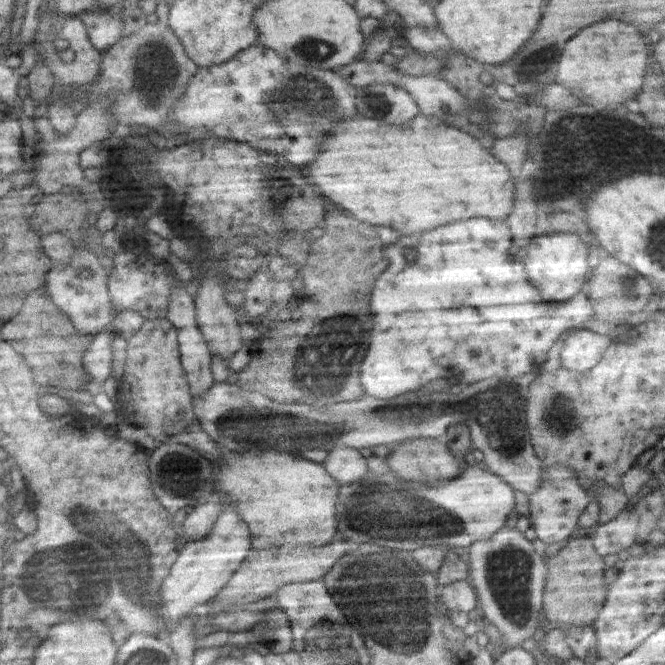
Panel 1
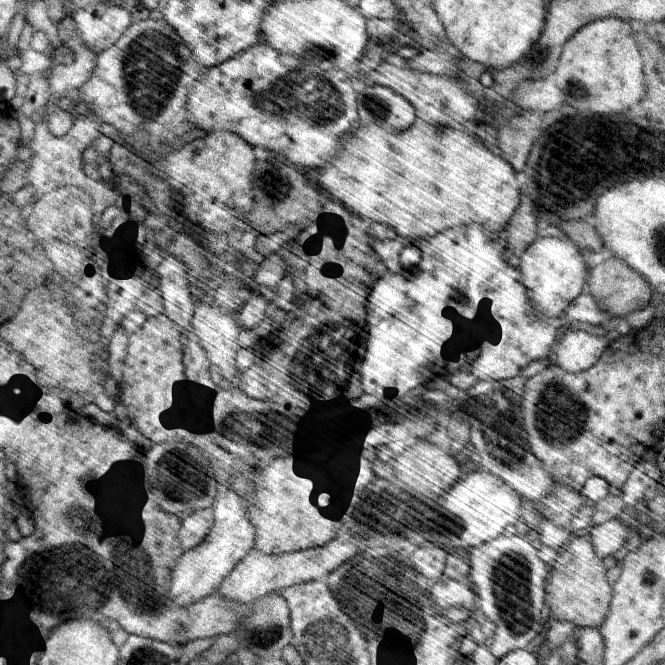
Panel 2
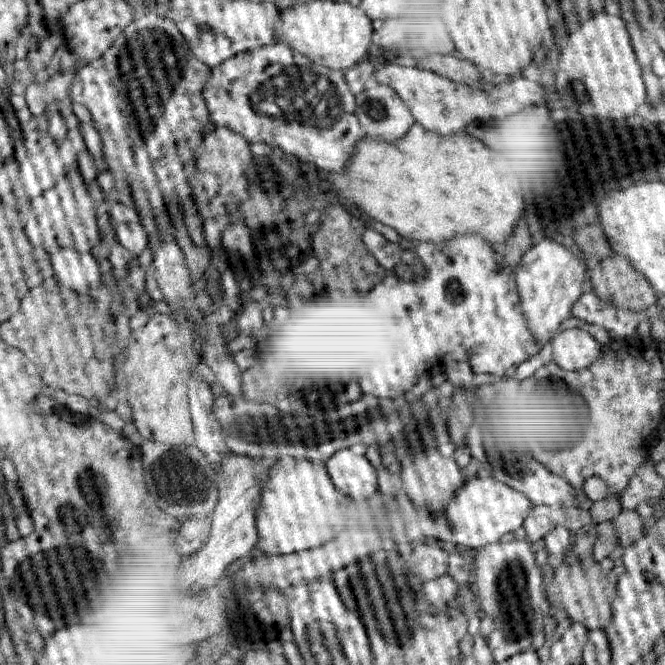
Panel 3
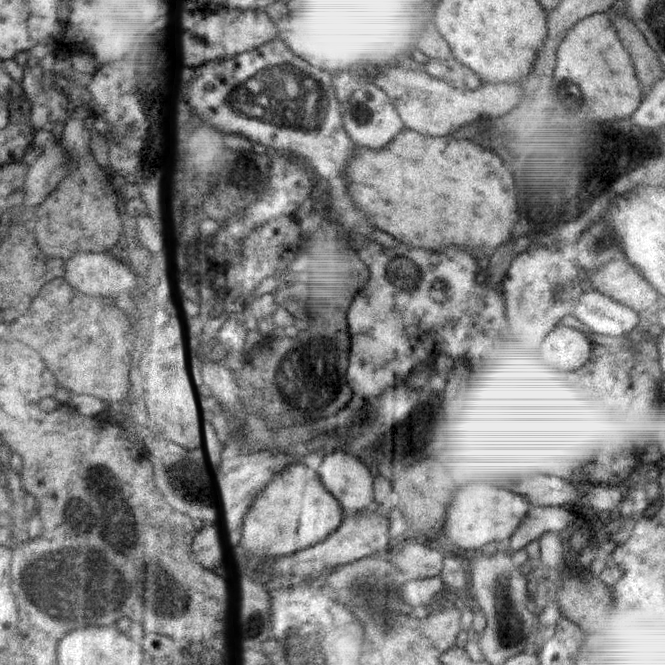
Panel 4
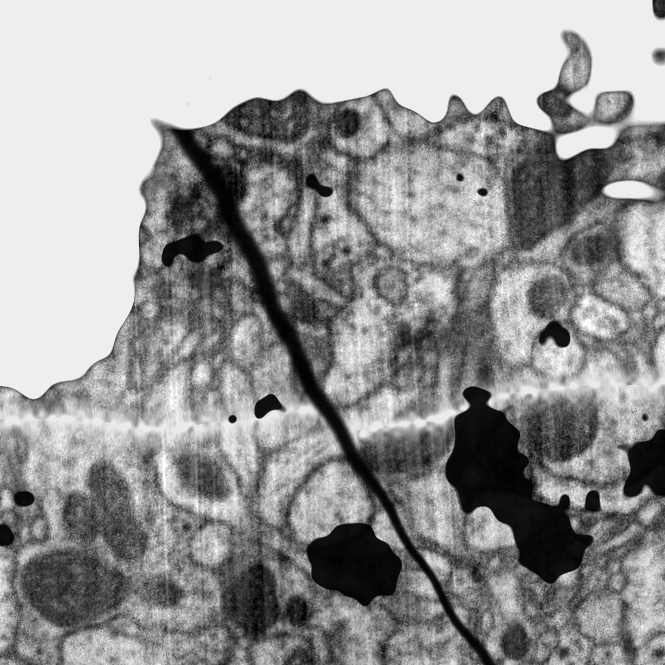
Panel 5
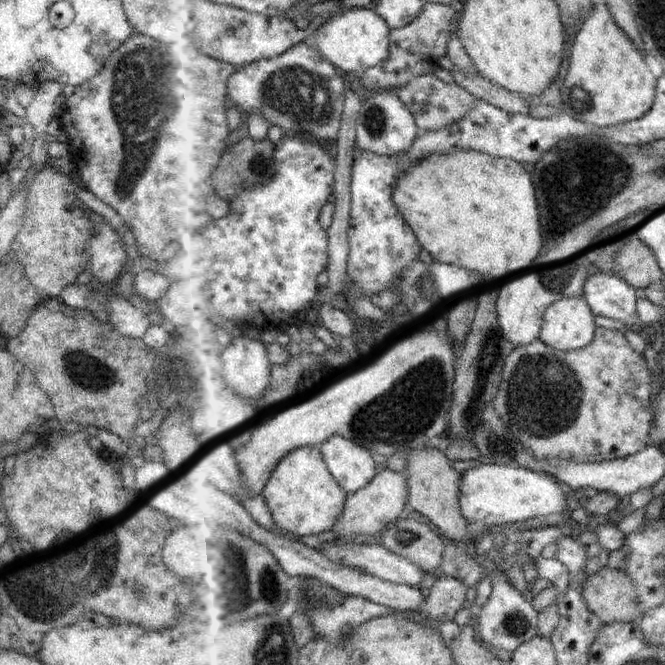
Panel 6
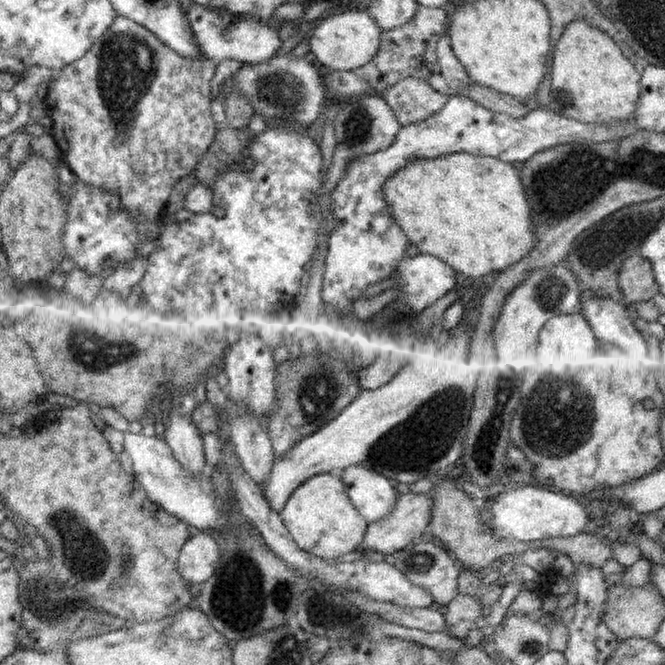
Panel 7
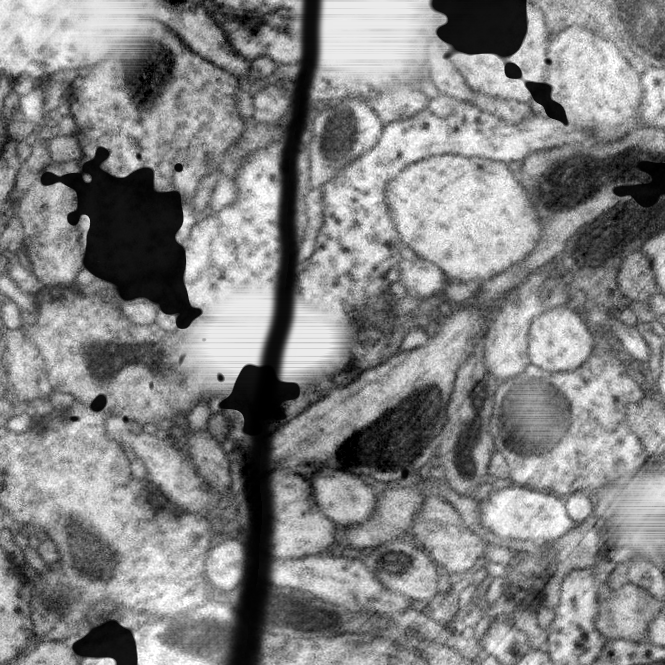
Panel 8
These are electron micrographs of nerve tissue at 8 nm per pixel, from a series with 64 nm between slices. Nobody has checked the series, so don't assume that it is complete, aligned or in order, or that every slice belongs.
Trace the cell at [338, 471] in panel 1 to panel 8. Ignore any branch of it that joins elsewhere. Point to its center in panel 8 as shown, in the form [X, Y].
[348, 501]

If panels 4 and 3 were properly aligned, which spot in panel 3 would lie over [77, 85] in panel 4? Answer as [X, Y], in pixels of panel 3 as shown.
[55, 87]

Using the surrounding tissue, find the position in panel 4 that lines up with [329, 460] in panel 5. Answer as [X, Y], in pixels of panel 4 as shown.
[294, 471]

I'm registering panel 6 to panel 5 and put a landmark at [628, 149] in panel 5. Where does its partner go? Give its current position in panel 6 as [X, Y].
[651, 148]

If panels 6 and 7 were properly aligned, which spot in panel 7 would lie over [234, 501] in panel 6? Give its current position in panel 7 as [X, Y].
[253, 525]

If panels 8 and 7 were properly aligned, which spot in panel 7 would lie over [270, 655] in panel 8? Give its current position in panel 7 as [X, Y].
[321, 658]

